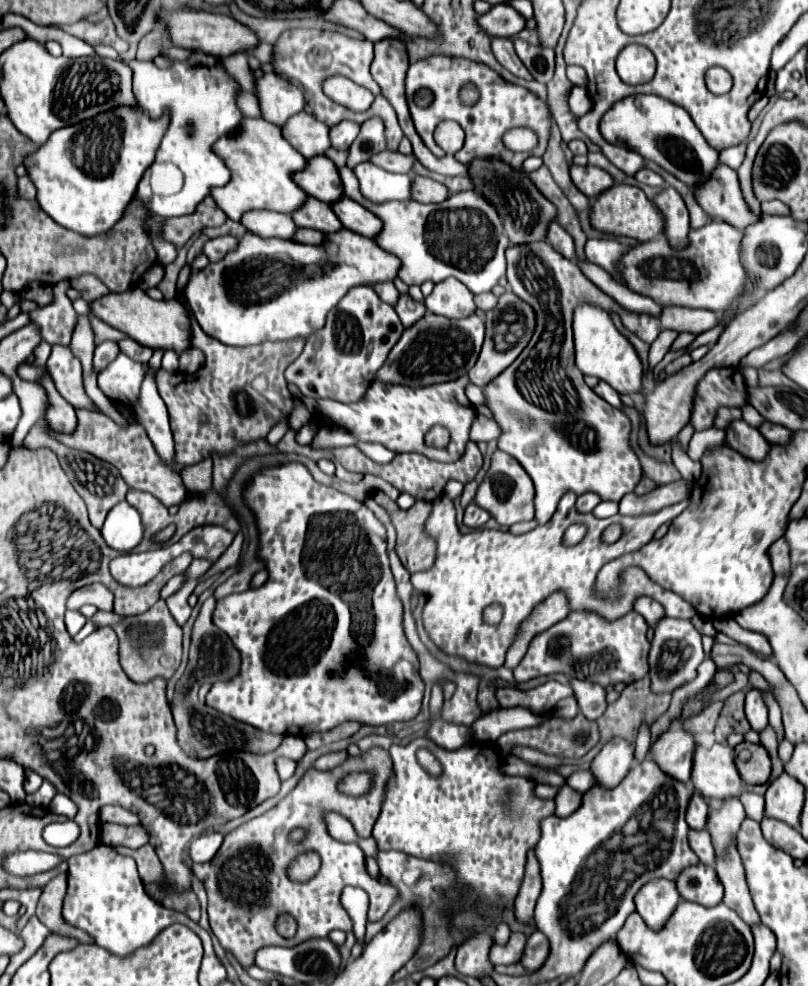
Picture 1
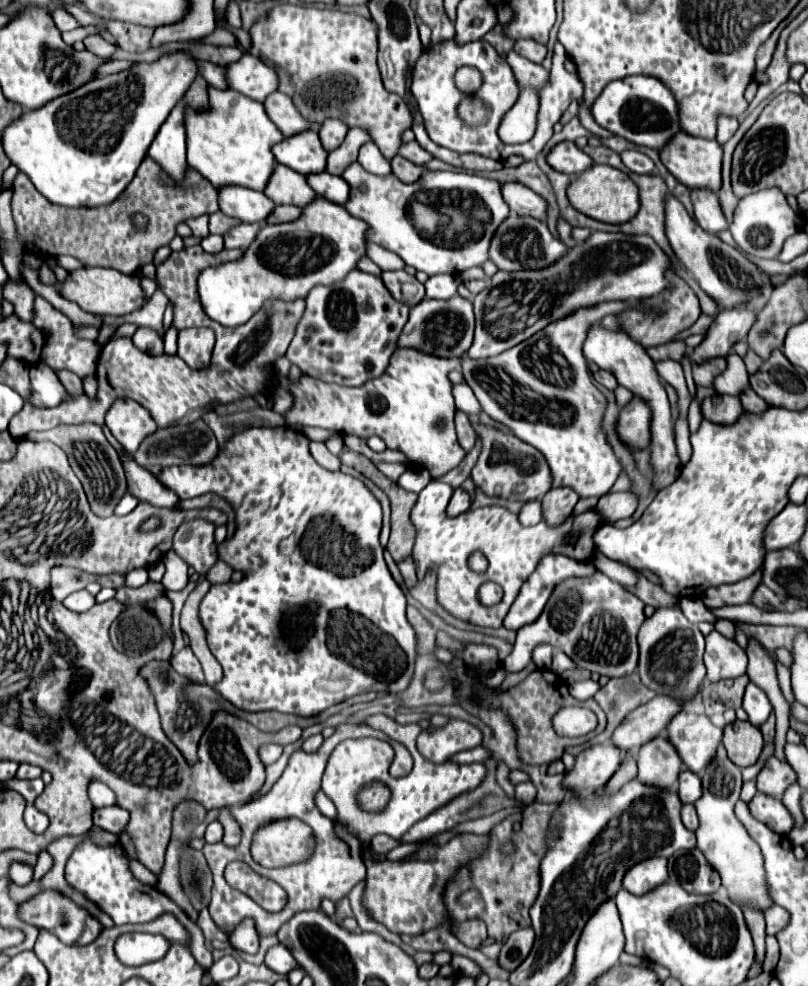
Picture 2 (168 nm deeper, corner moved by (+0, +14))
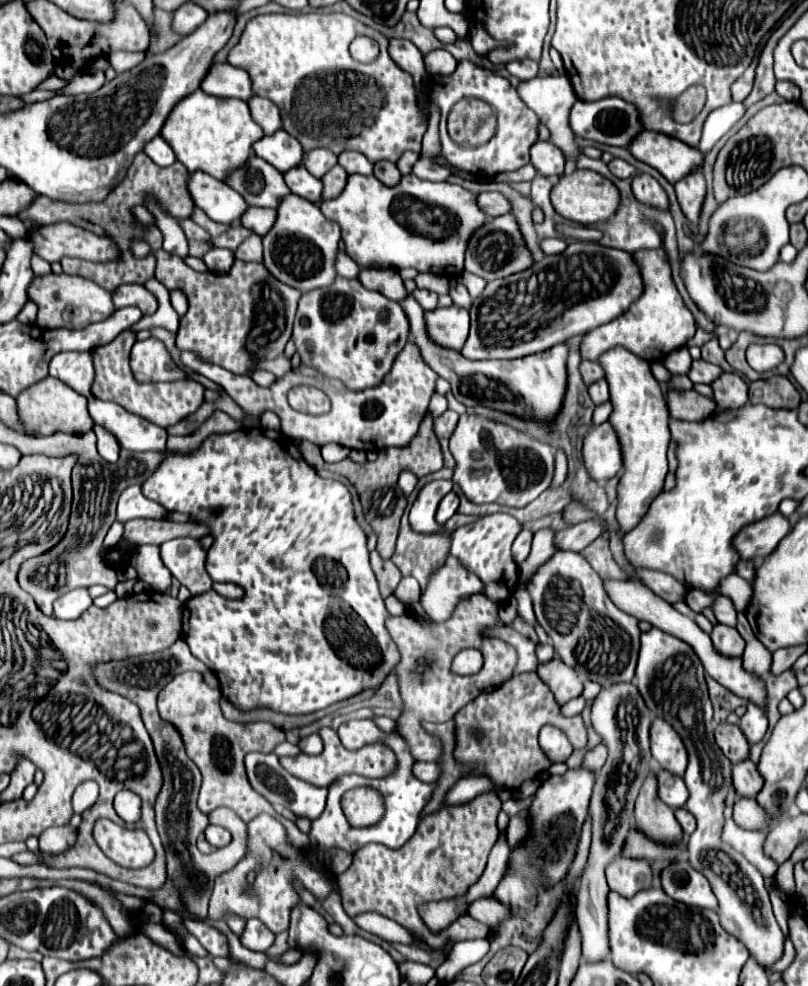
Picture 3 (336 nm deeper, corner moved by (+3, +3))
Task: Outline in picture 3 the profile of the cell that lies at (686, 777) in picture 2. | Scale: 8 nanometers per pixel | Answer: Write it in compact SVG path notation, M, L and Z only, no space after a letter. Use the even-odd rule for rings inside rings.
M657 769L657 795L663 803L673 809L685 807L685 799L689 799L689 791L679 775L673 775L665 769Z

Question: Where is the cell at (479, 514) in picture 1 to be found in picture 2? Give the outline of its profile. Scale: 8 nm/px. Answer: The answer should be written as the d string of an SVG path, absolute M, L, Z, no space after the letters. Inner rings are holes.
M458 488L458 490L454 490L454 496L452 496L450 504L448 504L448 514L450 516L458 516L458 514L466 512L470 508L470 504L472 504L470 494L464 492L462 488Z

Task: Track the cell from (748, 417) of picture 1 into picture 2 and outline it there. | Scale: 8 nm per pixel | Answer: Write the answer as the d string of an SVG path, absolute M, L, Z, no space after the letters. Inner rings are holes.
M728 354L728 368L726 372L716 378L716 392L718 394L730 394L730 396L740 396L748 388L748 372L738 354Z

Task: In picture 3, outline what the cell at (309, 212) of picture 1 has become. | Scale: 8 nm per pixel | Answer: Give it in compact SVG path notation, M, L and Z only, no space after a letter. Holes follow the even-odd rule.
M251 155L243 167L231 169L225 183L235 189L247 205L255 207L277 207L277 201L289 193L283 173L273 169L265 159Z

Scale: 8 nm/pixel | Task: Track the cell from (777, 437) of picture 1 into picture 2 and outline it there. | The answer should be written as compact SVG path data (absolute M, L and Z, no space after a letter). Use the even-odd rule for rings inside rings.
M746 388L744 390L744 394L740 396L740 400L742 400L742 406L744 406L744 410L746 412L752 412L752 414L762 414L762 412L766 412L768 410L768 404L752 390L752 388Z

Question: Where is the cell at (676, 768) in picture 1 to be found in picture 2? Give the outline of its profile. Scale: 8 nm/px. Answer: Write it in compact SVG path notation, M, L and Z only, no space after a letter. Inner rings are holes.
M656 736L638 750L638 778L640 782L652 782L652 786L678 788L678 776L682 772L682 760L668 736Z

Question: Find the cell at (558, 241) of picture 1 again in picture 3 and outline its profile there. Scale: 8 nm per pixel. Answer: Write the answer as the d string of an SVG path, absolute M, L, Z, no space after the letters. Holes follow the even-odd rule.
M479 193L477 195L477 205L489 217L497 217L501 213L509 213L511 211L509 201L501 193Z

